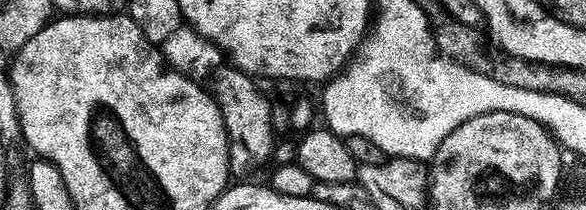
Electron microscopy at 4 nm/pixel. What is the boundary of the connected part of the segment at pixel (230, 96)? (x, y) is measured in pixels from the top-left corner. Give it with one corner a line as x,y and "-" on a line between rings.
222,67
212,74
213,85
211,92
213,100
217,102
219,111
225,120
225,130
229,132
229,139
234,150
246,153
253,161
265,161
273,153
273,109
267,98
261,94
258,82
250,74
237,67

